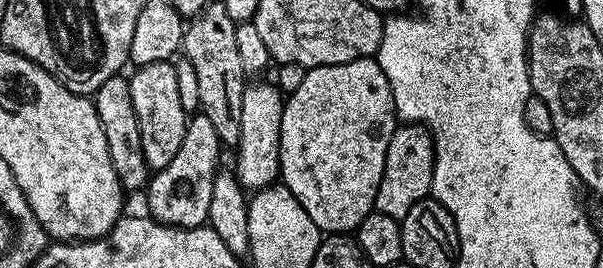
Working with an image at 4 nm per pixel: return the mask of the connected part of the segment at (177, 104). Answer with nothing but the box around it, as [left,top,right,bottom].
[129,62,189,172]

